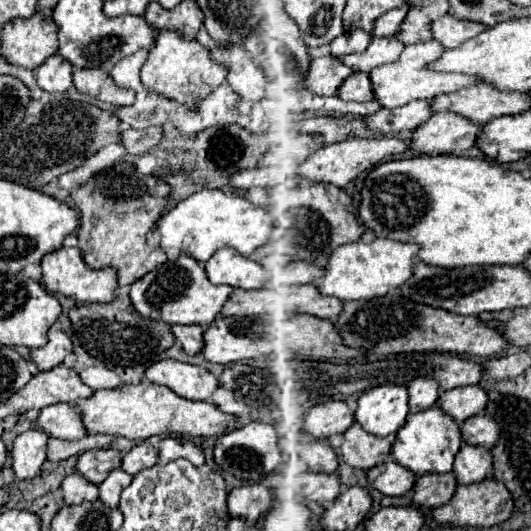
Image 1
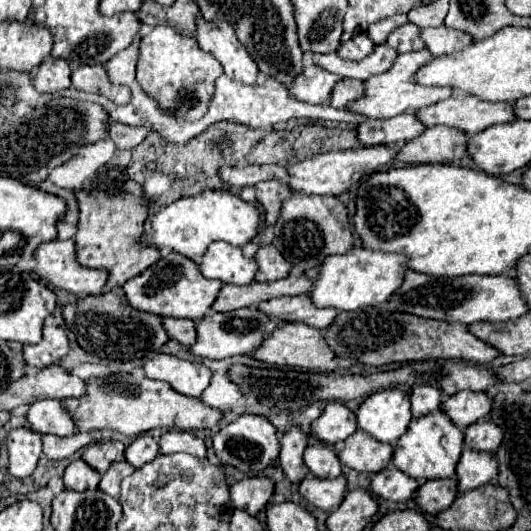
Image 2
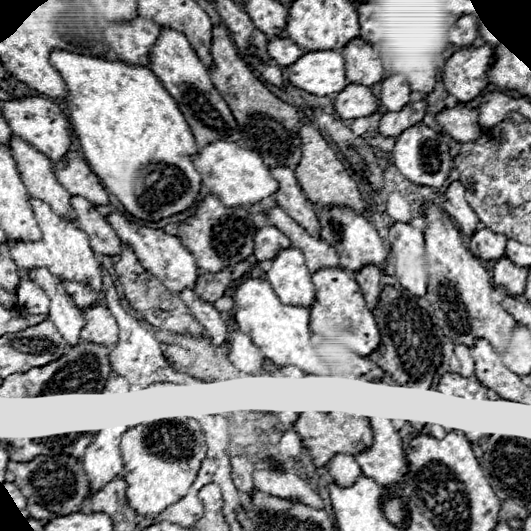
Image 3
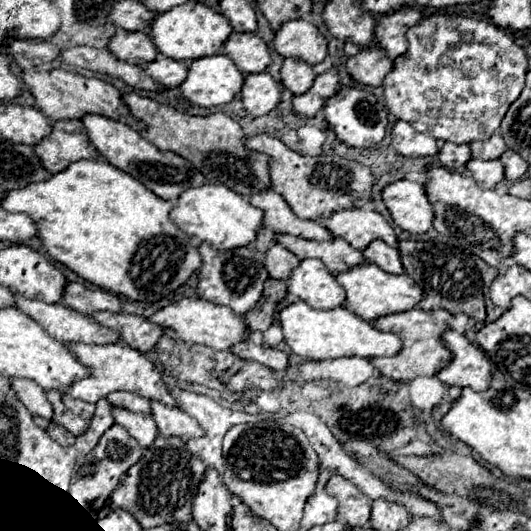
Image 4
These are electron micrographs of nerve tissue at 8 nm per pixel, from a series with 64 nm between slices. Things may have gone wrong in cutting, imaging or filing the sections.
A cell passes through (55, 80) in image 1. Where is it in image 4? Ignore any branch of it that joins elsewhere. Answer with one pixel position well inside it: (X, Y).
(386, 516)

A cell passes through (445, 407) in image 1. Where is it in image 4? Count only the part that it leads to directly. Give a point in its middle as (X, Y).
(136, 47)

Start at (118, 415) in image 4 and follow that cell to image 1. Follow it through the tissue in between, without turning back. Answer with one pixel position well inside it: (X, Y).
(386, 50)

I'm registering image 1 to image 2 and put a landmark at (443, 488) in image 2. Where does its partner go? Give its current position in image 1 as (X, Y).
(443, 481)

